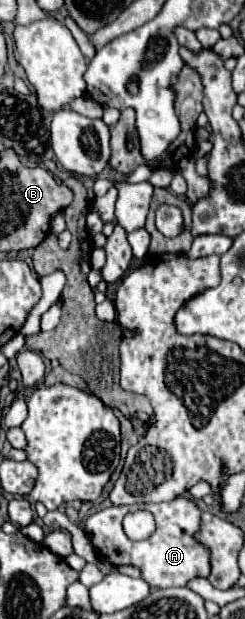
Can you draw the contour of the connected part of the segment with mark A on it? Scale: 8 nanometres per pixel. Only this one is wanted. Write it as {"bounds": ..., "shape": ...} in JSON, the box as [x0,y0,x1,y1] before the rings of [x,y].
{"bounds":[84,498,210,588],"shape":[[[174,498],[170,502],[142,504],[138,508],[150,510],[156,518],[156,532],[152,538],[142,542],[132,542],[122,530],[122,518],[128,514],[128,506],[108,506],[86,518],[84,532],[88,534],[92,546],[102,550],[100,558],[112,566],[134,566],[140,570],[140,576],[152,588],[170,588],[186,586],[192,578],[208,578],[210,574],[210,550],[198,542],[196,532],[200,532],[202,510],[192,498]]]}

